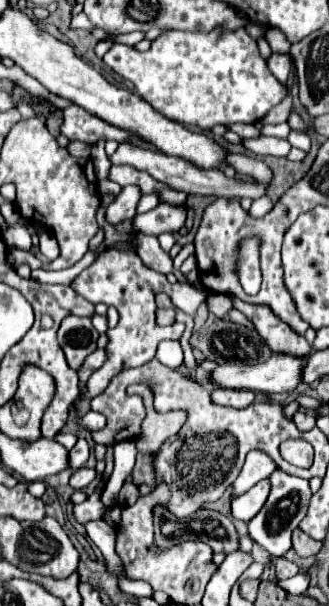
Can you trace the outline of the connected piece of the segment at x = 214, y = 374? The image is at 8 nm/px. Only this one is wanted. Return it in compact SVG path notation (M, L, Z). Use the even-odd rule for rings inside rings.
M272 355L266 363L258 363L258 365L218 365L214 371L210 371L210 381L216 387L224 387L224 389L284 393L284 391L294 391L294 387L300 383L302 363L304 363L304 359L292 359L290 355Z

